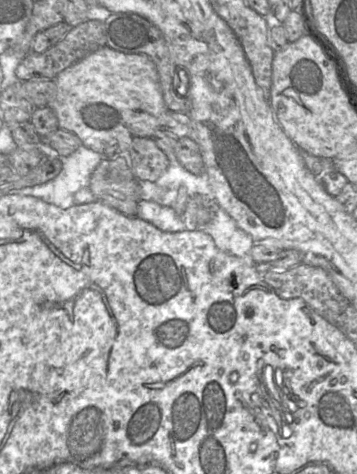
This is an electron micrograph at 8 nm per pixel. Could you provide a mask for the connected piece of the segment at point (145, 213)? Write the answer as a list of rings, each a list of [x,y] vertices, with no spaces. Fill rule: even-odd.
[[[140,200],[136,216],[164,232],[186,230],[182,217],[171,206],[163,206],[154,201]]]

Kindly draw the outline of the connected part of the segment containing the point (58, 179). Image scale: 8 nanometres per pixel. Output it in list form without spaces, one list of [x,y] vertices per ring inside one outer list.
[[[83,145],[72,154],[61,158],[61,172],[52,180],[18,189],[16,194],[37,197],[46,203],[67,209],[74,203],[74,194],[81,188],[88,188],[91,175],[105,157]]]

